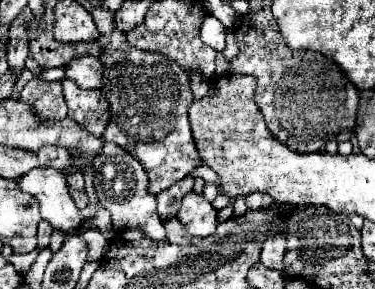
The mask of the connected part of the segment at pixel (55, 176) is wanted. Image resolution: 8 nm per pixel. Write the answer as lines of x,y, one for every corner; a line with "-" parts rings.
35,169
17,183
25,193
31,193
39,201
41,215
53,229
67,235
83,227
85,219
67,193
65,173
55,169

